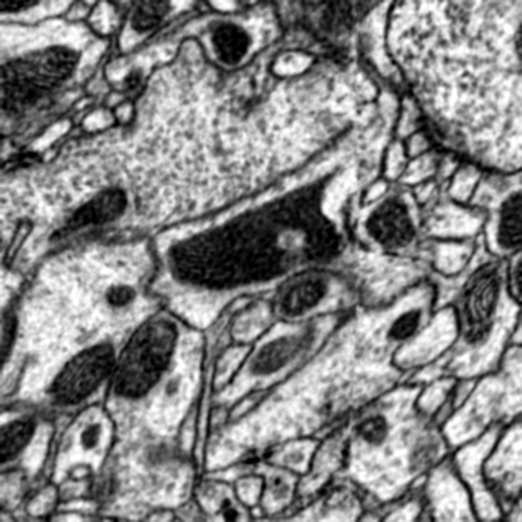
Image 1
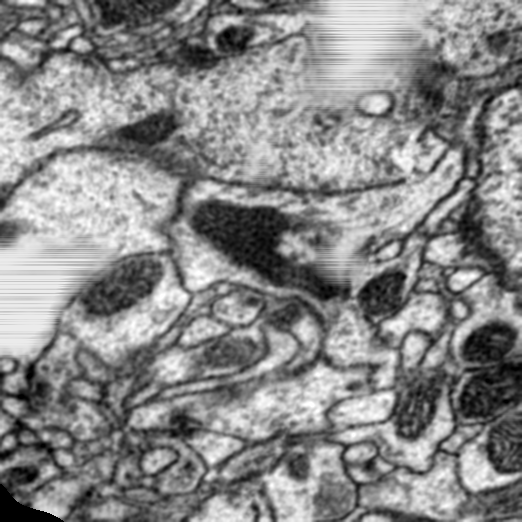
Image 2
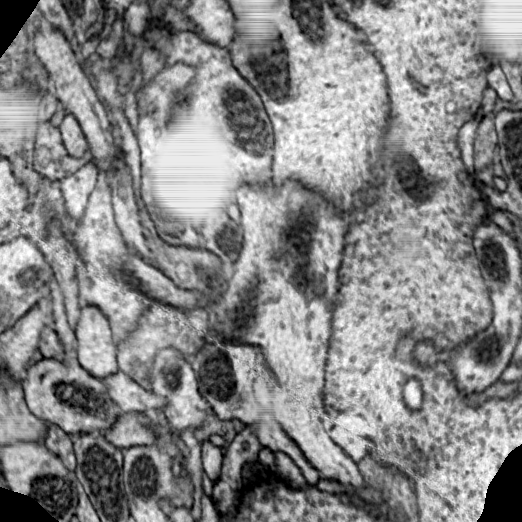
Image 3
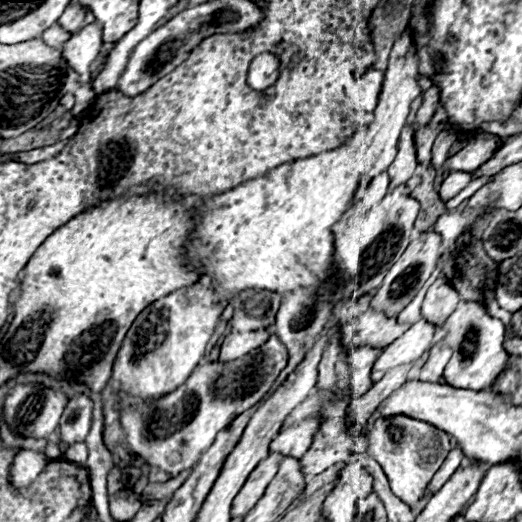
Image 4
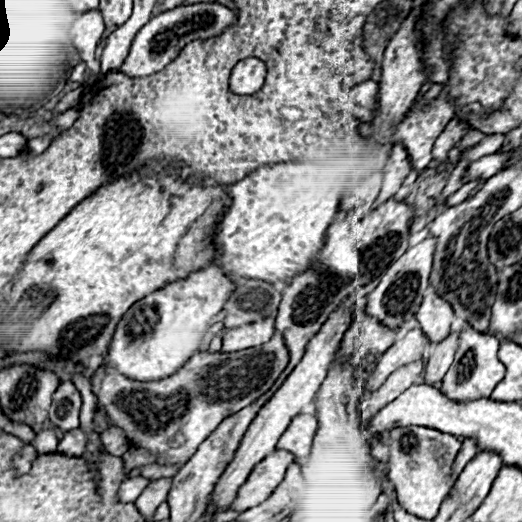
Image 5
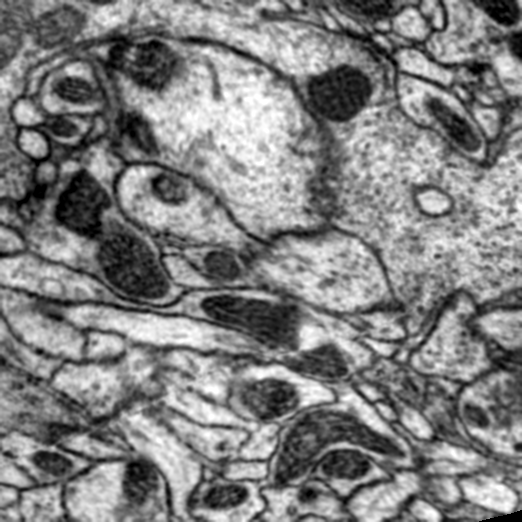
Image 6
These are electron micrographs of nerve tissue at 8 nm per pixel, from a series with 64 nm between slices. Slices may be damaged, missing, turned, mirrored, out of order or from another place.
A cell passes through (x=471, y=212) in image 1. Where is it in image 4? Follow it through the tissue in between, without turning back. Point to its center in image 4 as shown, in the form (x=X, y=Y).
(x=407, y=277)

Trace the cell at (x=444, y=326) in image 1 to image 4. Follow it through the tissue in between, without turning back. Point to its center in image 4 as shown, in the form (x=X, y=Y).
(x=418, y=341)

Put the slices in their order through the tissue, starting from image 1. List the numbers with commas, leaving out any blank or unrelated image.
1, 2, 3, 4, 5, 6

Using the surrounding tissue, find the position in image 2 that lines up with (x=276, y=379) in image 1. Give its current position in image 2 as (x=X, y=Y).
(x=232, y=374)

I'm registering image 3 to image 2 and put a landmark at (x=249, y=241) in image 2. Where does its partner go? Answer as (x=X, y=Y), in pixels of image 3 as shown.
(x=282, y=252)

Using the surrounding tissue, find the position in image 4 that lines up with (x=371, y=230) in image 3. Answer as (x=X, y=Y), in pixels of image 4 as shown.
(x=174, y=185)

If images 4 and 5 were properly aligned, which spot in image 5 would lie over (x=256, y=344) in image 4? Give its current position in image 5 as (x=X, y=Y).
(x=260, y=341)

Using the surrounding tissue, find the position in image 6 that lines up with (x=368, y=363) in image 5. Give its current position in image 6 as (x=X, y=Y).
(x=197, y=390)

